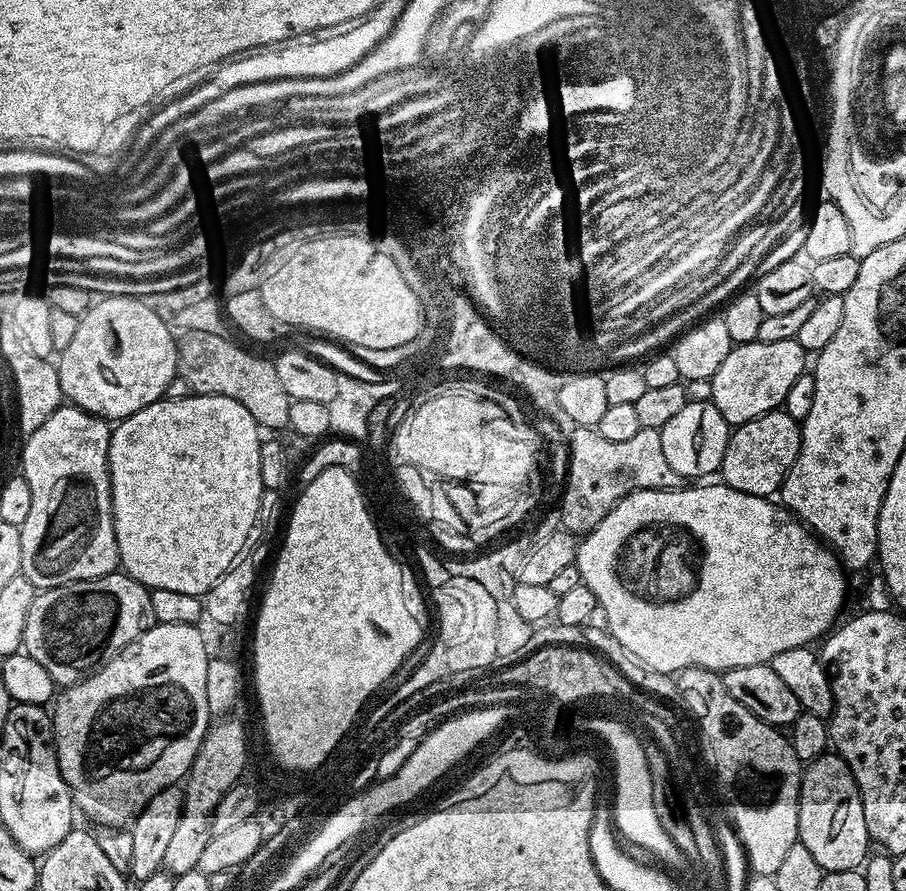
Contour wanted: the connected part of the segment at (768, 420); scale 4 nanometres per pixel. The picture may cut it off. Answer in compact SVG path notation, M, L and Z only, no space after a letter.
M783 410L767 412L731 429L726 454L720 463L719 475L729 488L742 494L775 497L784 484L790 466L798 458L801 425Z

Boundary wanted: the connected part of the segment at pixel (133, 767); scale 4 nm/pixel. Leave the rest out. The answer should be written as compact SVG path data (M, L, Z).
M155 623L134 642L130 642L130 646L126 646L111 660L105 660L104 664L91 676L85 678L81 684L65 687L59 693L59 696L61 695L60 701L58 701L58 696L55 701L55 704L57 703L56 709L53 707L50 712L52 717L52 743L56 750L56 761L60 767L60 773L72 795L75 811L79 815L81 812L86 819L93 820L96 826L124 828L131 825L132 821L146 806L146 802L150 802L150 798L154 798L154 794L158 794L158 790L179 785L187 777L193 762L196 760L198 750L202 746L204 735L208 733L210 727L210 715L206 702L206 668L209 657L205 647L202 646L202 634L199 633L197 625L174 626L173 624Z

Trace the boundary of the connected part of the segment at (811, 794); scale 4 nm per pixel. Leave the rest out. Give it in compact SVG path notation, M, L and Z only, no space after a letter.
M825 754L811 761L803 769L800 777L800 801L798 802L798 840L806 846L806 850L810 850L810 854L814 854L818 866L822 866L825 872L861 867L860 863L863 862L868 848L870 849L870 841L860 791L842 757Z

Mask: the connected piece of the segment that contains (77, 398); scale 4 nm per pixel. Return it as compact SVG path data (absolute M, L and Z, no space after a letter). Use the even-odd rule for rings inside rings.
M111 294L105 295L98 303L91 308L88 312L85 312L83 316L80 317L80 325L78 326L78 331L74 333L74 338L72 341L70 341L70 346L66 346L63 348L63 350L59 353L60 360L58 359L58 369L59 369L59 376L60 376L60 384L61 384L61 390L63 392L63 399L67 401L69 404L74 404L76 407L81 408L82 410L86 410L90 414L94 414L95 416L101 416L102 419L107 420L109 422L119 422L122 420L125 420L130 414L134 414L138 410L142 410L146 406L150 406L152 403L154 403L156 400L162 400L165 399L164 391L166 390L166 386L170 386L170 382L174 379L177 379L178 373L176 370L176 349L178 347L177 341L174 339L172 340L172 332L173 329L170 327L168 329L168 324L166 321L163 320L162 317L159 316L158 313L155 312L154 309L151 308L151 303L145 302L143 299L137 298L135 296L114 296Z

